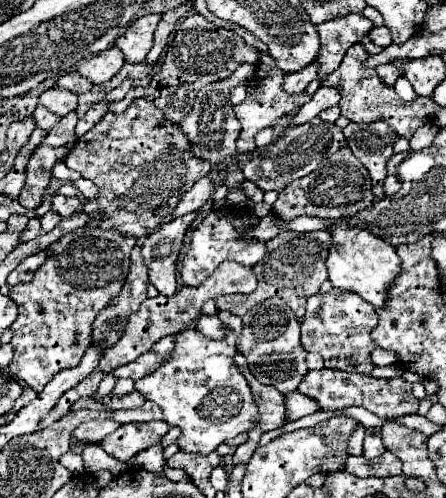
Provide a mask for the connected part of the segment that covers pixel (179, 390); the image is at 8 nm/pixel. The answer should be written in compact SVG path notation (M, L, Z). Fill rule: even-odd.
M219 311L217 315L221 323L231 329L225 339L213 341L199 335L195 329L185 329L175 335L175 351L171 359L155 373L135 381L135 389L161 407L165 421L171 427L181 427L179 447L189 453L207 455L217 449L223 439L251 431L253 425L259 423L259 409L253 401L249 383L233 359L243 321L227 311Z

